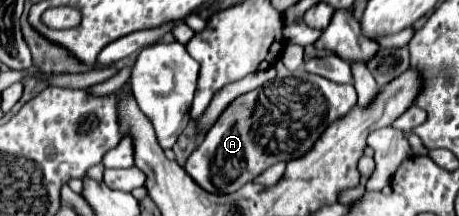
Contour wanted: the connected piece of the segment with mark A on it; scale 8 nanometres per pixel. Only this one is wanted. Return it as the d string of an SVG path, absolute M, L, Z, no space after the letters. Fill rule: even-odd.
M279 68L275 80L239 96L225 108L203 142L187 158L185 170L207 192L235 192L269 166L305 156L325 128L345 116L355 104L357 92L351 84L333 84L303 68L295 72Z

